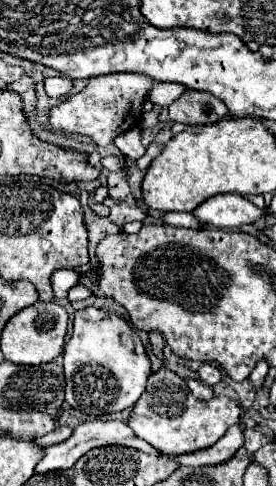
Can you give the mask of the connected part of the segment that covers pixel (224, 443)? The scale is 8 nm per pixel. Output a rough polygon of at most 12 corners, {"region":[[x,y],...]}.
{"region":[[239,425],[211,447],[165,455],[177,465],[217,465],[243,445]]}

